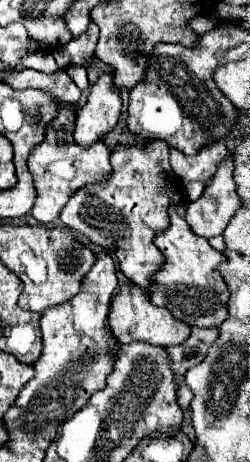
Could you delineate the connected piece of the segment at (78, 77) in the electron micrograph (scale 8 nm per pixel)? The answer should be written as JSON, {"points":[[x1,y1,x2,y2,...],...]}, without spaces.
{"points":[[70,65,66,69,66,73,72,77,72,81,80,87,80,89,86,89,88,87,88,77,86,77,86,69,80,67,80,65]]}

